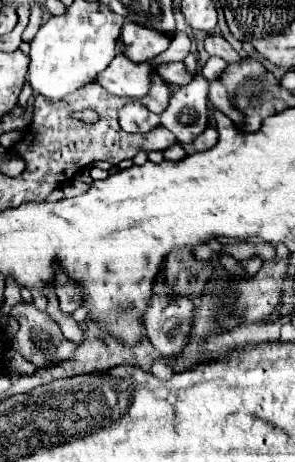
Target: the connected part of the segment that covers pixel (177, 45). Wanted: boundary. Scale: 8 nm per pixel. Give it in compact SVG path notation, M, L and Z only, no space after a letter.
M177 32L175 40L171 40L169 48L165 52L161 52L161 56L157 56L155 60L151 60L151 66L157 68L163 62L175 62L175 60L183 60L189 54L191 48L191 40L187 36L187 32Z

